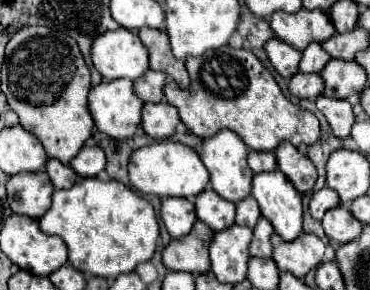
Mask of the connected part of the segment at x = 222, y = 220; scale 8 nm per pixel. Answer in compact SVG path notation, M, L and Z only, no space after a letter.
M204 189L196 197L196 215L200 221L204 221L212 231L222 231L234 223L236 205L228 203L226 199L220 199L216 191Z

